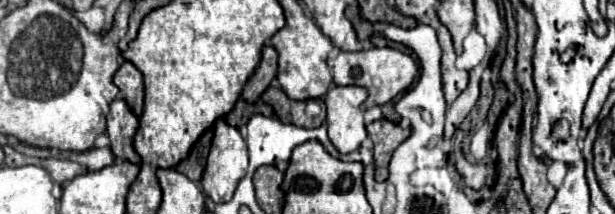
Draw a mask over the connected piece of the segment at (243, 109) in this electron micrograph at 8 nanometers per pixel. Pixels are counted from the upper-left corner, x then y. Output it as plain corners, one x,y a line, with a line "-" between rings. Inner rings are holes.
240,98
238,104
234,106
234,110
226,116
226,122
228,122
230,126
242,128
242,126
246,126
248,120
250,120
252,116
256,116
256,114
274,116
274,110
272,110
268,104
264,104
262,100
258,100
258,102
254,102
254,104
248,104
248,102
244,102
244,100

